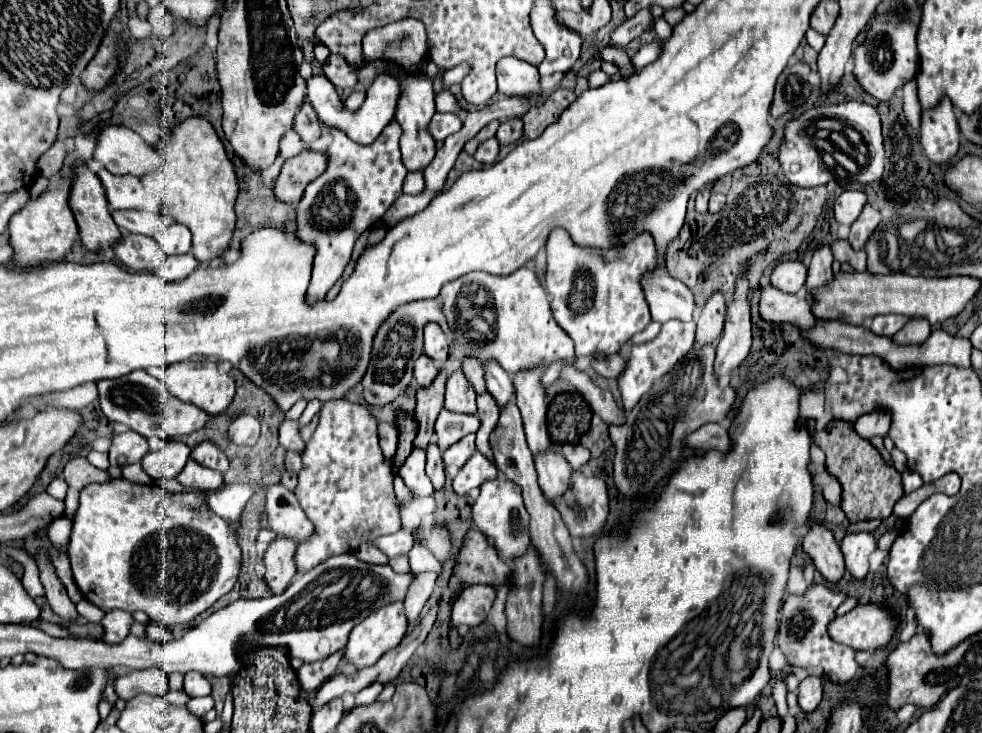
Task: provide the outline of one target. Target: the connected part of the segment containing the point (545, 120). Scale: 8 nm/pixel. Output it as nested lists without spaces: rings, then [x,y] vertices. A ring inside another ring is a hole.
[[[556,90],[550,94],[550,98],[544,104],[532,106],[528,114],[522,116],[526,138],[538,138],[550,124],[554,124],[560,118],[560,114],[574,100],[576,100],[576,94],[572,90]]]

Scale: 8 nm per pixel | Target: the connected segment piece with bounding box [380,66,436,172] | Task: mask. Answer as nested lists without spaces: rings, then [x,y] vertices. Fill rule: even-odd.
[[[386,66],[380,72],[388,72],[394,74],[400,80],[400,100],[398,100],[398,110],[396,110],[396,120],[400,122],[402,128],[402,136],[400,136],[400,150],[402,150],[402,160],[404,166],[410,172],[416,170],[424,170],[436,154],[436,140],[432,138],[432,134],[428,132],[428,124],[432,120],[432,116],[436,114],[436,104],[434,104],[434,90],[432,90],[432,80],[428,80],[424,74],[410,74],[404,68],[398,66]]]

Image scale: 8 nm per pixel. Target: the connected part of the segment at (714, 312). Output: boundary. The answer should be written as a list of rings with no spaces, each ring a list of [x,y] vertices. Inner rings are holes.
[[[714,292],[712,298],[704,304],[704,308],[698,314],[698,330],[696,330],[696,342],[700,344],[712,344],[720,338],[720,332],[724,328],[724,316],[726,316],[726,304],[724,294]]]

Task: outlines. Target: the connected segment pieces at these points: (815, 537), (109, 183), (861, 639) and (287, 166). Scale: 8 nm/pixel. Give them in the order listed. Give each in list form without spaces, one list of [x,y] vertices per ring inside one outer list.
[[[810,526],[810,532],[802,540],[804,552],[810,554],[814,566],[824,576],[824,580],[838,584],[846,572],[840,546],[836,544],[832,532],[826,526]]]
[[[106,168],[98,172],[98,178],[106,190],[106,198],[112,210],[144,210],[146,194],[140,178],[116,176]]]
[[[864,604],[840,618],[834,618],[832,624],[828,624],[828,634],[834,642],[850,648],[876,650],[890,642],[896,624],[898,620],[890,610],[876,604]]]
[[[304,150],[298,156],[286,160],[274,186],[276,198],[282,202],[298,202],[304,194],[304,188],[316,180],[326,166],[328,156],[312,150]]]

